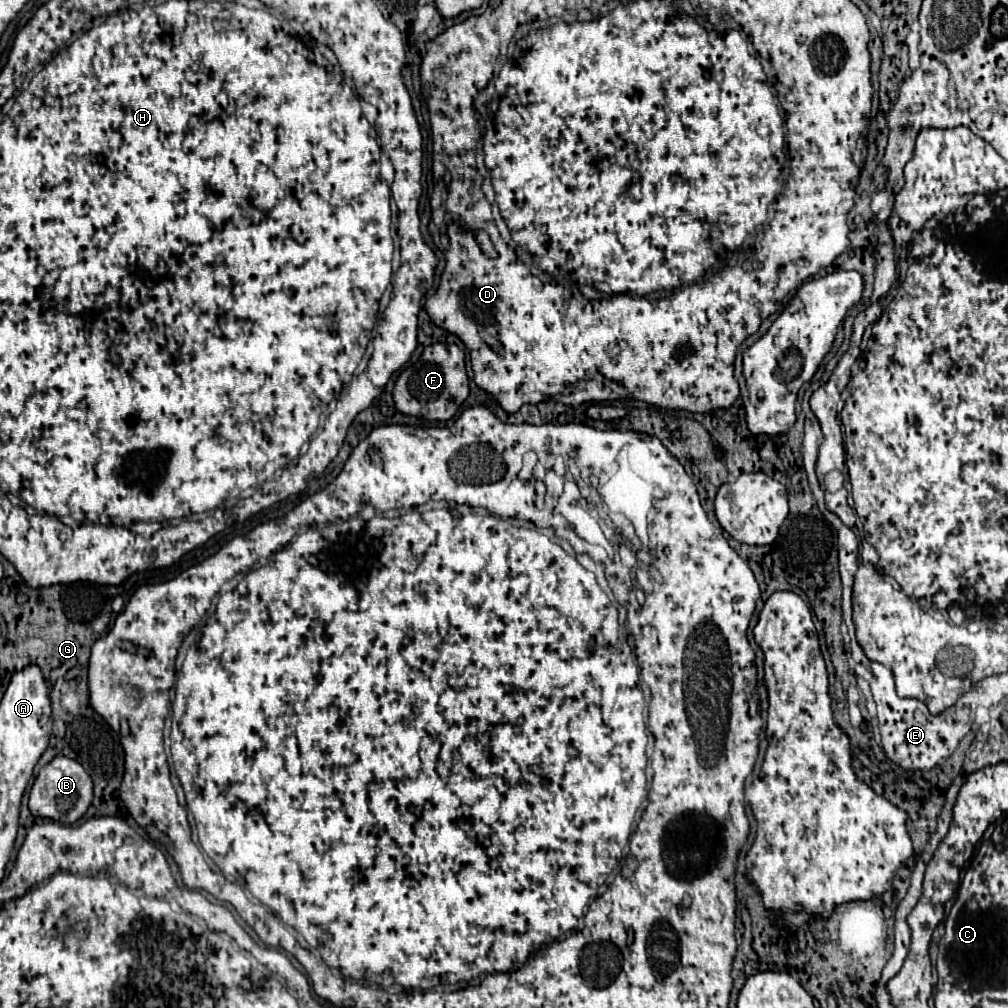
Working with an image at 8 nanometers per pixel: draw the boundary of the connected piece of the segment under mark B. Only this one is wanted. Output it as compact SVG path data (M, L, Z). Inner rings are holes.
M56 756L36 776L36 782L34 782L32 792L30 792L28 806L30 806L30 812L34 816L52 818L52 820L62 822L62 824L74 824L88 810L88 806L92 802L92 796L94 796L92 788L94 788L92 786L92 778L82 768L82 764L78 764L76 760L72 760L68 756Z

